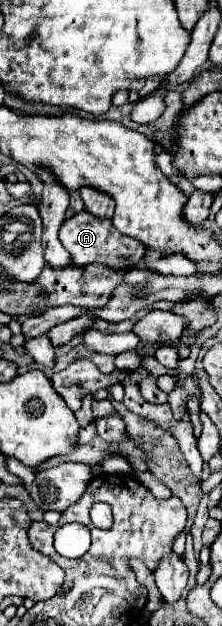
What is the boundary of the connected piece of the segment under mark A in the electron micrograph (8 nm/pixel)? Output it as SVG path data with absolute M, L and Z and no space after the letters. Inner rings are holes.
M79 212L73 218L67 218L59 230L59 240L65 246L65 250L71 254L73 262L77 266L87 266L89 262L105 262L109 268L121 272L127 270L127 262L129 262L129 270L133 266L137 266L147 248L143 246L143 242L137 242L125 234L121 234L113 222L109 218L93 218L93 214L89 212Z

